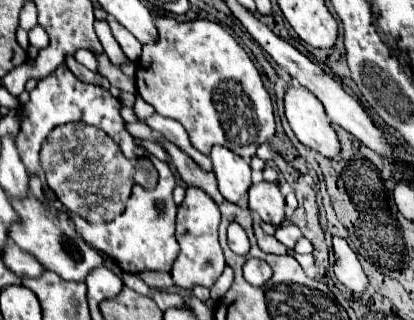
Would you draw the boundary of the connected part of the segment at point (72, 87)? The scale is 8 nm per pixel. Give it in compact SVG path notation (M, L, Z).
M66 64L56 68L56 72L52 72L50 76L38 80L38 86L30 92L28 104L22 106L24 116L20 116L20 134L16 136L16 148L18 148L18 154L20 154L28 174L36 174L44 184L44 172L38 162L40 146L54 126L66 124L66 122L86 122L96 128L102 128L112 140L116 140L116 144L122 148L122 152L128 158L148 156L146 150L142 146L138 146L134 142L132 134L126 130L126 126L124 126L126 122L120 116L120 108L122 108L122 102L118 98L114 98L106 88L100 88L96 84L82 84L80 80L76 80L76 76L72 76L72 72L68 72Z

